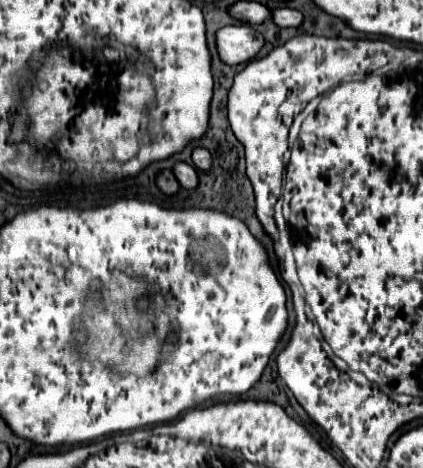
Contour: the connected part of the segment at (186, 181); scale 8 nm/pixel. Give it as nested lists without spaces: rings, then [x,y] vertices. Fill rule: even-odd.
[[[178,161],[178,163],[172,167],[172,171],[174,171],[174,175],[176,175],[176,179],[178,179],[178,183],[180,183],[182,187],[186,187],[186,189],[194,189],[194,187],[196,187],[198,177],[196,177],[196,169],[194,169],[192,165],[188,165],[188,163],[184,163],[184,161]]]

